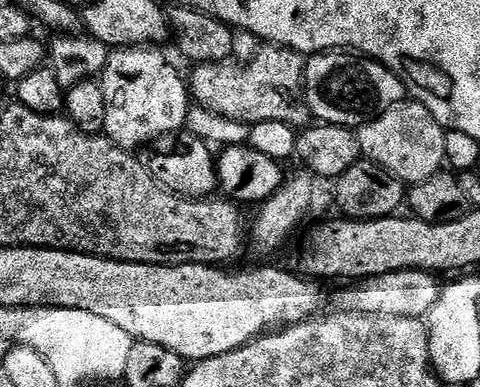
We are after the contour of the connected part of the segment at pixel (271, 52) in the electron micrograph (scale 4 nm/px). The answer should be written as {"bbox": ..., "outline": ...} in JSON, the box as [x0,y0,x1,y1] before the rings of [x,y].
{"bbox":[190,44,310,128],"outline":[[[264,44],[259,47],[256,55],[243,64],[226,62],[206,62],[195,67],[190,78],[190,94],[195,105],[212,110],[230,121],[255,124],[266,120],[278,120],[282,124],[290,124],[297,128],[309,125],[310,115],[307,104],[298,95],[302,90],[302,75],[304,73],[305,55],[297,50],[289,50],[275,44]]]}

